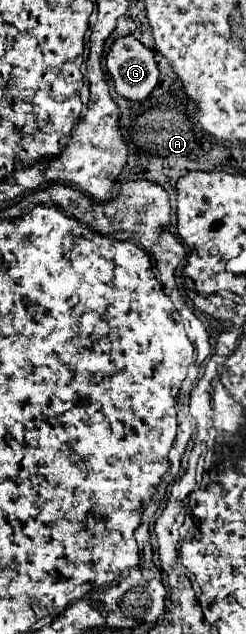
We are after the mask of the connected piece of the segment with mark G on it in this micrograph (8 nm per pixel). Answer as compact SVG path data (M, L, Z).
M118 37L106 55L108 73L114 79L118 95L144 101L158 83L154 53L136 37Z

